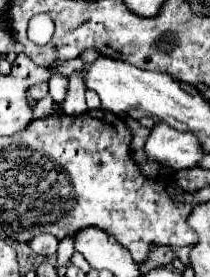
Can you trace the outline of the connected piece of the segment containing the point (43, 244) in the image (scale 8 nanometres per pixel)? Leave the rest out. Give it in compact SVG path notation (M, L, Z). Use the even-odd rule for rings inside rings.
M40 234L40 236L32 238L28 244L30 244L30 248L36 254L40 254L40 256L52 256L52 254L56 254L58 238L56 236L50 236L50 234Z

